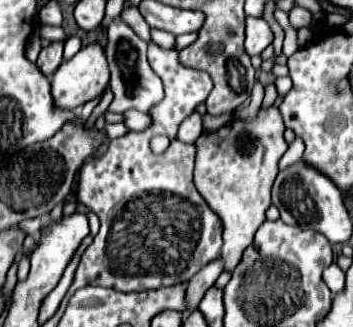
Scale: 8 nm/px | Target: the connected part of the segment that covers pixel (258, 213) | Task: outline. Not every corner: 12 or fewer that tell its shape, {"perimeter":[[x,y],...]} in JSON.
{"perimeter":[[278,108],[196,140],[194,184],[224,224],[224,270],[266,220],[288,148]]}

